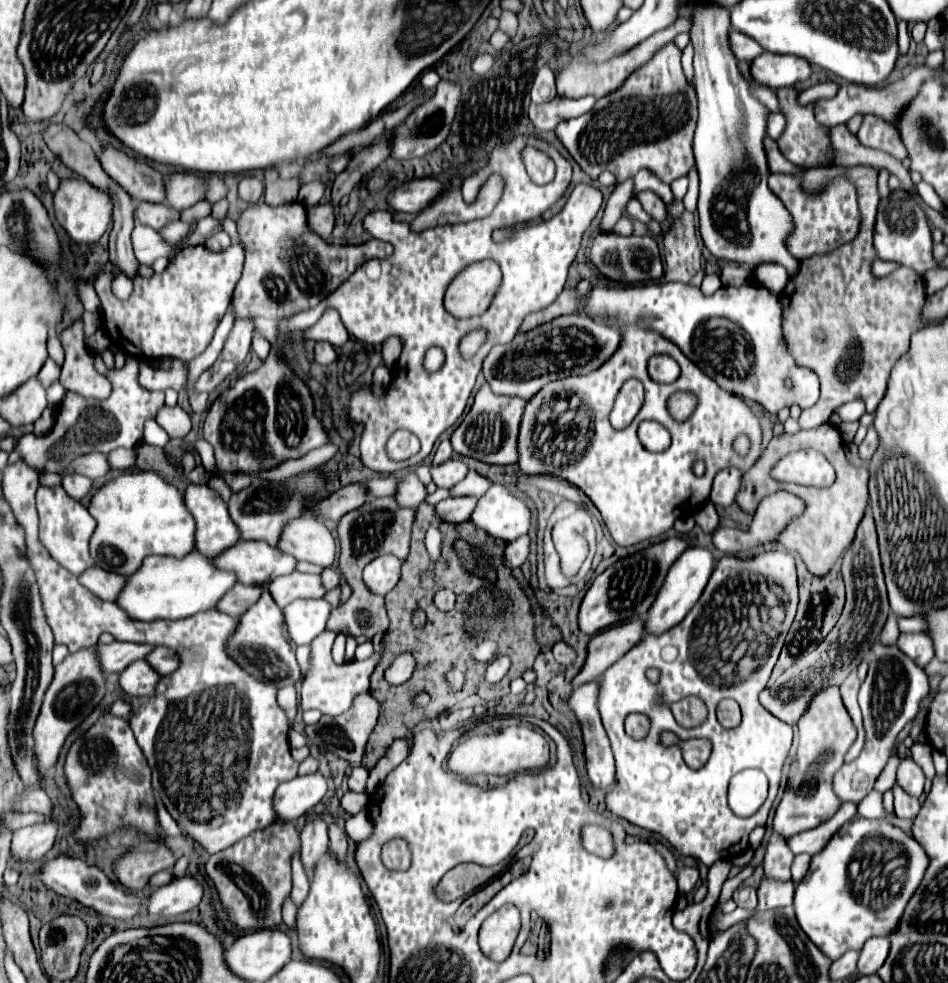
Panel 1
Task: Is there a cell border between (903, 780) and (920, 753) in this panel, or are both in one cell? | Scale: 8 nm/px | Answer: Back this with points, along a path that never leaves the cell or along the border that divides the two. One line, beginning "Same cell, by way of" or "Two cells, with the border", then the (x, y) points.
Two cells, with the border (910, 758), (912, 758), (912, 760), (922, 769), (922, 772), (924, 772), (925, 774), (925, 788), (923, 793)

